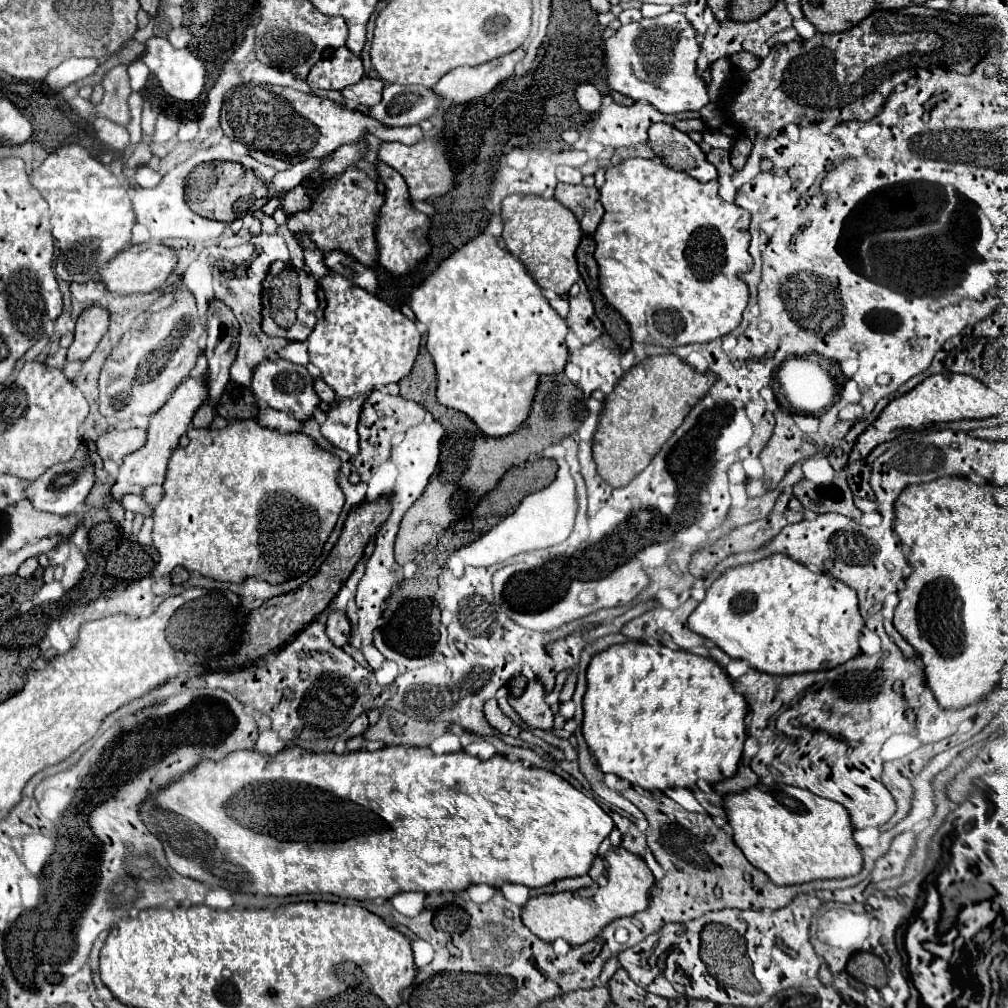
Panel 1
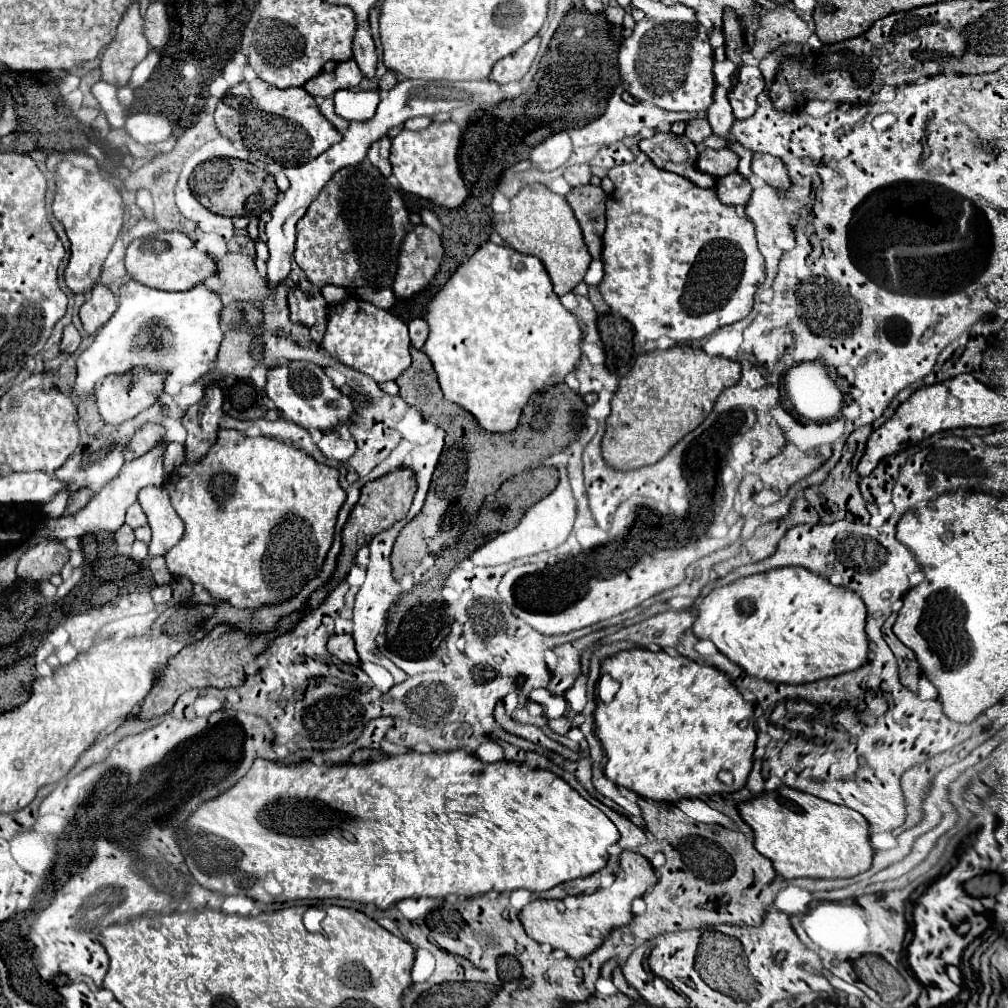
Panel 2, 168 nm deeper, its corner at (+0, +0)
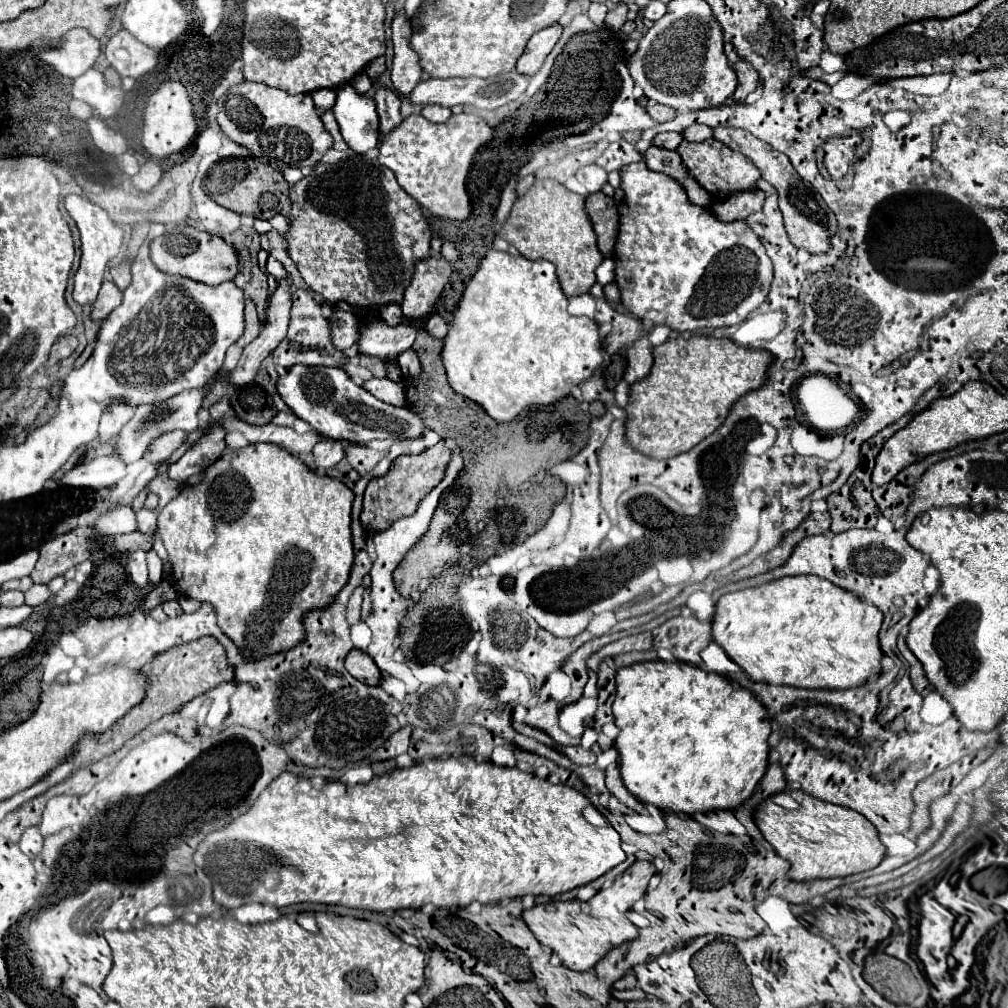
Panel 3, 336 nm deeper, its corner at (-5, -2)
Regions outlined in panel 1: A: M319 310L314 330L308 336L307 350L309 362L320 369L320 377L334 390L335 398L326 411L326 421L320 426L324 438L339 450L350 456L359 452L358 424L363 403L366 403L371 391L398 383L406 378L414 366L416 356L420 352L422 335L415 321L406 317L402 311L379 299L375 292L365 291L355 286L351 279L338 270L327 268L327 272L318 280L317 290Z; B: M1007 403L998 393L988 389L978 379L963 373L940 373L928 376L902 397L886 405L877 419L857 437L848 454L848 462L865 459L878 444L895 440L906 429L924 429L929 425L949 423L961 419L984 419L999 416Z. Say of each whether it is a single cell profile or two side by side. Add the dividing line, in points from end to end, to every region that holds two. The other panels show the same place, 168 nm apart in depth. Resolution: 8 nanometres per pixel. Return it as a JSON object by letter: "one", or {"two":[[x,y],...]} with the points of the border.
{"A":"one","B":"one"}

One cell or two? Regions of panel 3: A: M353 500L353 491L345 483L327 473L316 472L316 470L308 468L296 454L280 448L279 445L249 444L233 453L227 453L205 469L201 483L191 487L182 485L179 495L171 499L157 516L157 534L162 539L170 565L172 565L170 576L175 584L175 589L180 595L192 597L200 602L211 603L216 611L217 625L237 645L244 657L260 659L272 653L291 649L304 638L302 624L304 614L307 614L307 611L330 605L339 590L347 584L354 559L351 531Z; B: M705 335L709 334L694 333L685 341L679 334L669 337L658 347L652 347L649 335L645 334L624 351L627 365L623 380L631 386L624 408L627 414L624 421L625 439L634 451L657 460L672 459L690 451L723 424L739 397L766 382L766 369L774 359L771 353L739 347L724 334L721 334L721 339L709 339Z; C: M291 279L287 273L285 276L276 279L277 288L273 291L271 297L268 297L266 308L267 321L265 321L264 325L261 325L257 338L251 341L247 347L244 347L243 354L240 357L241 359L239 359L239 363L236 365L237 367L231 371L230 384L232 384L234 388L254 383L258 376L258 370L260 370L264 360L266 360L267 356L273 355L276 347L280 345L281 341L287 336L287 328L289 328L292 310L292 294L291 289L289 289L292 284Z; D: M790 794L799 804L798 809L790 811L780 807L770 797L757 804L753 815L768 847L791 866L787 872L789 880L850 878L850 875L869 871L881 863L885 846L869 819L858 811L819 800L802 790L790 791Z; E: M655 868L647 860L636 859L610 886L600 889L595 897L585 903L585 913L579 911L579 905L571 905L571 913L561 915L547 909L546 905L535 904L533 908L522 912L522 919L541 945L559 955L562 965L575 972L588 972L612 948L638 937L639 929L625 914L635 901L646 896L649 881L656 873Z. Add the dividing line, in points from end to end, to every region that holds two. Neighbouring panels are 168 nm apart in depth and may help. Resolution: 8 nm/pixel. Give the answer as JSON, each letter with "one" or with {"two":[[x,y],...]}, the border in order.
{"A":"one","B":{"two":[[652,347],[651,365],[648,372],[643,378],[639,378],[630,385]]},"C":"one","D":"one","E":"one"}

